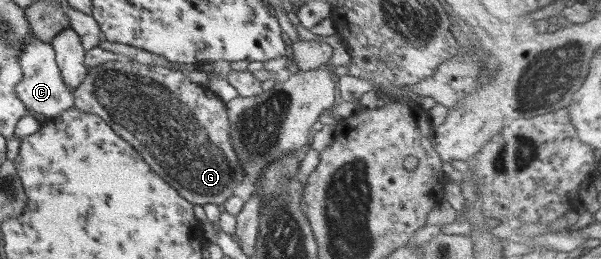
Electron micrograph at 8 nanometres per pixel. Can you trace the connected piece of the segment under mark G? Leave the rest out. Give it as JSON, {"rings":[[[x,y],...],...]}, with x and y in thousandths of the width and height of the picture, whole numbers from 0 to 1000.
{"rings":[[[211,228],[173,239],[146,263],[136,320],[123,344],[123,421],[163,448],[203,541],[228,579],[236,618],[316,788],[369,788],[406,695],[406,672],[383,564],[376,409],[343,332],[319,324],[308,278],[276,243],[236,251]]]}

